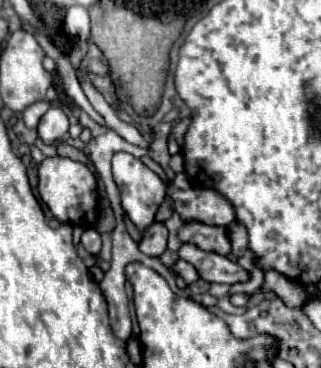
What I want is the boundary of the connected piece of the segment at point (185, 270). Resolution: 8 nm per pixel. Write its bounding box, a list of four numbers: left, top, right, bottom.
[173,259,199,284]

